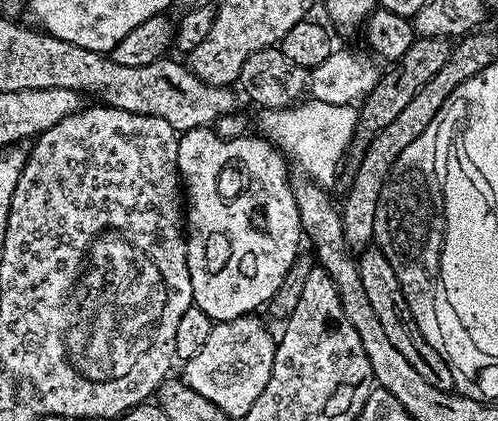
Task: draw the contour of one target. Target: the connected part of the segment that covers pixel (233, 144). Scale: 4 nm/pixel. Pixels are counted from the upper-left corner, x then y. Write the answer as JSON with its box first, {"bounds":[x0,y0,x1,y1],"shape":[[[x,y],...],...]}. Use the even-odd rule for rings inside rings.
{"bounds":[177,130,299,320],"shape":[[[198,130],[180,133],[177,142],[177,170],[187,193],[185,253],[193,283],[193,303],[214,318],[233,320],[264,309],[279,290],[281,279],[287,278],[290,263],[299,255],[299,210],[292,195],[290,165],[268,139],[257,136],[247,134],[242,139],[224,141],[213,130]]]}

